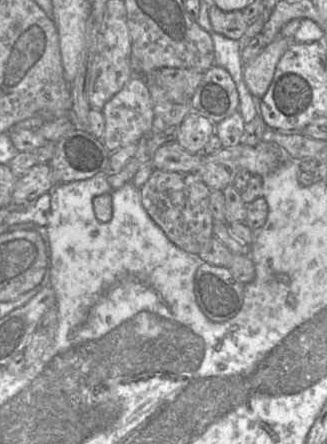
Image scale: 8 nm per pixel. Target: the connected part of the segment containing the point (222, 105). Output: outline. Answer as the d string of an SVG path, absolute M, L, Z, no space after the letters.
M215 64L206 70L190 105L192 110L215 124L238 111L239 96L228 71Z

